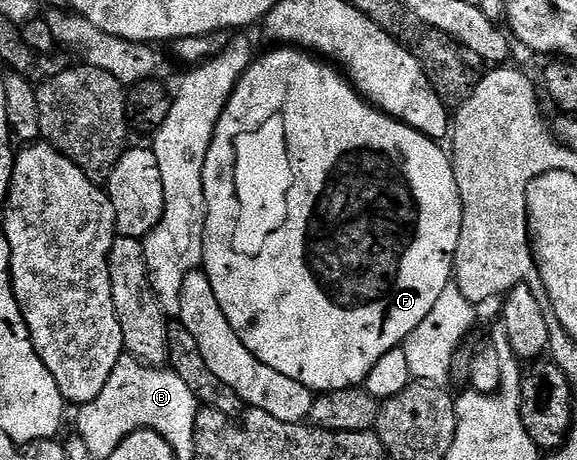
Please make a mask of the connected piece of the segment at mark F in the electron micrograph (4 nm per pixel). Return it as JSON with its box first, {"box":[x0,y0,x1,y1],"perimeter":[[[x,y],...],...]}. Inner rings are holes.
{"box":[202,47,462,395],"perimeter":[[[276,47],[273,50],[273,53],[268,53],[265,57],[257,56],[234,87],[218,119],[210,151],[206,151],[206,223],[202,272],[210,279],[210,287],[214,287],[218,307],[222,307],[222,315],[230,319],[230,327],[234,327],[238,339],[242,339],[242,343],[246,343],[251,353],[262,359],[266,367],[274,367],[278,375],[298,379],[302,387],[312,390],[316,395],[339,389],[354,389],[365,384],[371,369],[387,352],[403,346],[410,331],[414,331],[414,327],[418,327],[418,323],[422,323],[422,319],[430,315],[434,303],[438,303],[438,298],[442,296],[442,291],[453,284],[458,235],[462,235],[462,199],[458,183],[454,179],[452,158],[443,144],[431,141],[426,135],[414,131],[401,121],[385,117],[353,89],[352,82],[339,68],[317,59],[303,49]],[[360,168],[368,169],[361,181]],[[391,177],[405,177],[408,180],[408,189],[412,192],[413,203],[416,204],[416,234],[405,247],[396,273],[392,273],[390,266],[384,265],[383,257],[384,217],[392,213],[392,205],[388,202],[392,197]]]}

